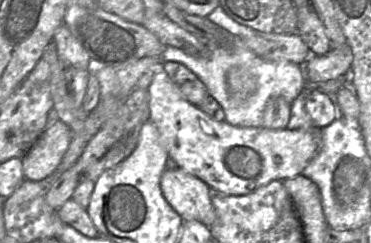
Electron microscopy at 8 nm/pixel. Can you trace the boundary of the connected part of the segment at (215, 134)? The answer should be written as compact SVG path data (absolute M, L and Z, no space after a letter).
M162 65L156 67L148 89L149 121L152 122L162 140L169 159L176 167L199 178L209 188L228 195L246 195L271 181L283 181L303 172L315 157L320 147L320 129L315 126L305 129L289 130L267 129L264 127L237 127L226 121L215 121L199 107L188 102L171 82Z

